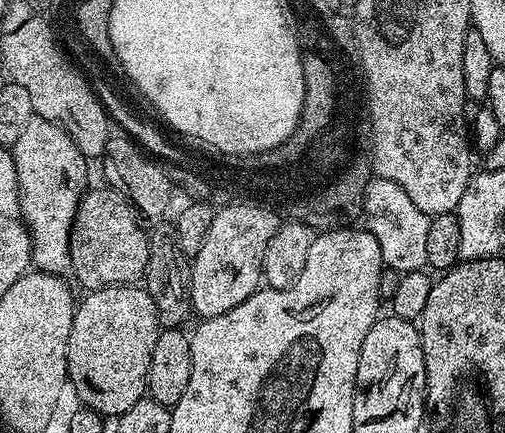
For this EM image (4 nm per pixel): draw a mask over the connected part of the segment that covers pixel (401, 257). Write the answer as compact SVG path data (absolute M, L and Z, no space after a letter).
M373 176L366 184L364 200L364 221L367 228L379 228L383 234L373 234L379 240L381 261L388 269L398 274L410 274L413 270L425 270L427 266L427 228L430 215L415 208L415 200L395 184L395 180L387 180Z

